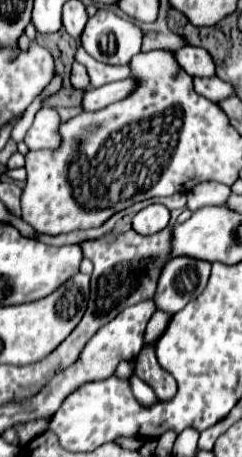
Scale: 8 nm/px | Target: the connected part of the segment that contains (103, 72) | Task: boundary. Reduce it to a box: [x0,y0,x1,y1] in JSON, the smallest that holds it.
[75,45,129,87]

